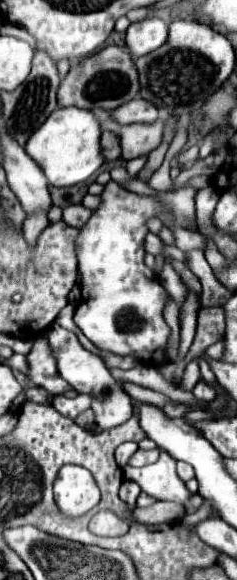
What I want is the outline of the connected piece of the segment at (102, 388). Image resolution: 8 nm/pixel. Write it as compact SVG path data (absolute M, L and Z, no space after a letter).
M54 322L48 328L48 344L50 344L50 350L56 358L56 368L58 368L60 378L64 378L76 392L92 396L92 410L96 414L96 424L100 428L114 428L118 424L124 424L130 418L130 412L134 412L130 396L122 390L120 382L116 382L110 376L102 358L96 354L90 354L88 350L82 348L76 334L68 332L66 328L62 328L60 324Z

